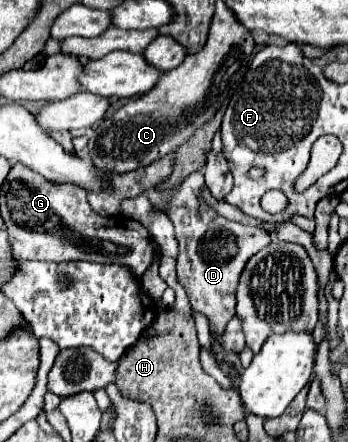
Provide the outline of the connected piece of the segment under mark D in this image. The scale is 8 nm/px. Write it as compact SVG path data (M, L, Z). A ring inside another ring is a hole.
M196 171L190 177L186 177L180 185L176 185L174 189L162 191L160 187L156 187L154 191L146 191L146 197L158 205L164 201L172 201L172 209L168 213L168 217L174 223L176 229L176 239L180 243L180 255L178 255L178 283L186 289L188 297L190 297L190 305L192 311L204 313L210 321L210 335L212 335L212 351L216 355L218 361L226 361L234 367L234 371L230 373L232 383L238 383L238 375L240 375L240 357L238 353L230 353L224 351L220 341L216 337L220 337L226 329L226 323L236 315L234 307L236 307L236 285L240 279L240 273L244 271L244 265L250 261L250 257L254 257L264 245L270 243L270 235L264 233L260 227L246 227L234 221L224 219L222 215L216 213L216 209L204 201L200 197L204 189L204 173Z

